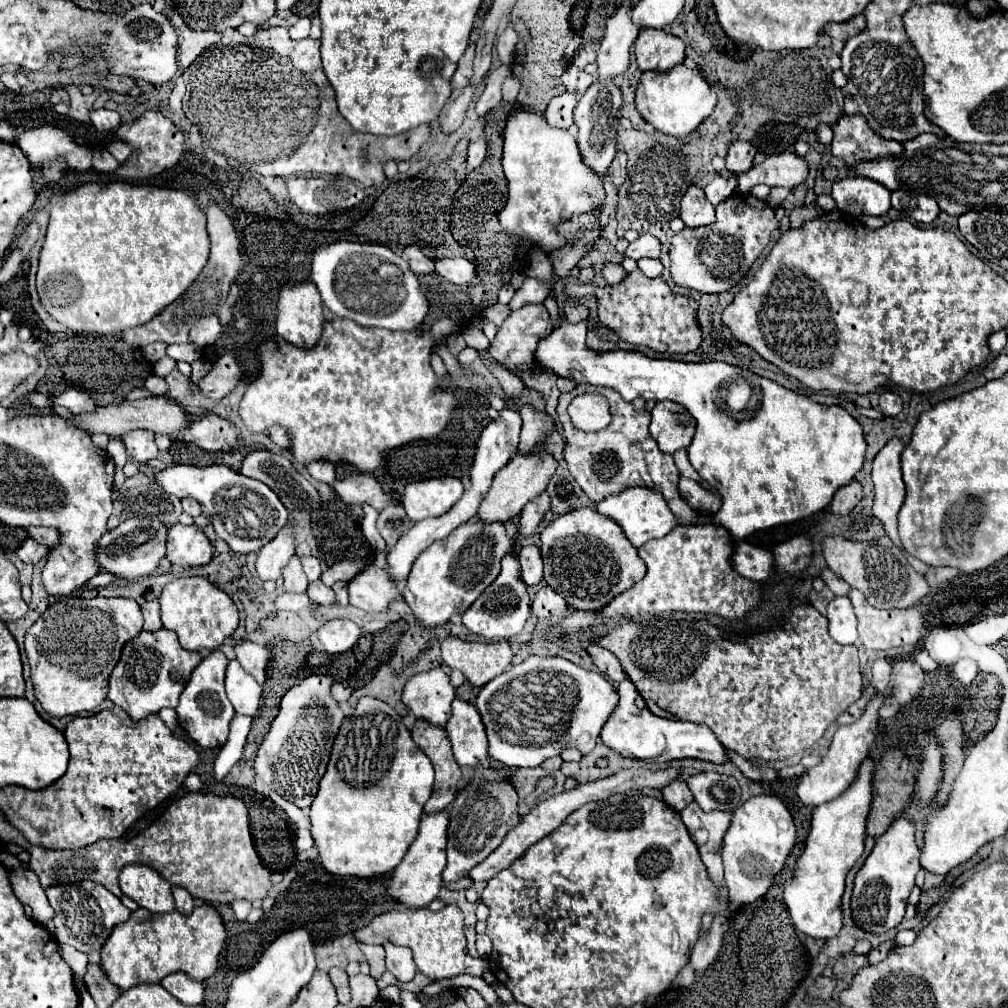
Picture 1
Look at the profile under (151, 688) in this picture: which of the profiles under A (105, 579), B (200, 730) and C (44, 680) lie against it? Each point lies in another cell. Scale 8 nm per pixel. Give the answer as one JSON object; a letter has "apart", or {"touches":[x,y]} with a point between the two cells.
{"A":"apart","B":{"touches":[188,681]},"C":{"touches":[118,661]}}

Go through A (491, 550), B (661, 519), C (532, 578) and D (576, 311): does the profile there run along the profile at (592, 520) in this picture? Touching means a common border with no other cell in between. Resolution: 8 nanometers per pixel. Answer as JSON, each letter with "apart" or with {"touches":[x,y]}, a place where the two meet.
{"A":"apart","B":{"touches":[618,524]},"C":{"touches":[542,560]},"D":"apart"}

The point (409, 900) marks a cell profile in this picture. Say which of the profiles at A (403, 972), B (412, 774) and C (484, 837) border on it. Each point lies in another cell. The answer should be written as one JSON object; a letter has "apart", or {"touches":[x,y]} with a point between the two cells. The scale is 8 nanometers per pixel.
{"A":"apart","B":{"touches":[410,844]},"C":{"touches":[445,847]}}

